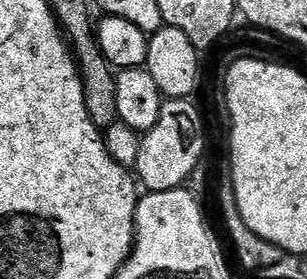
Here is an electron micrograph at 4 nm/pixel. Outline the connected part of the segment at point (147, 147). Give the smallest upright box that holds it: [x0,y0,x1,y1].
[135,98,205,191]

